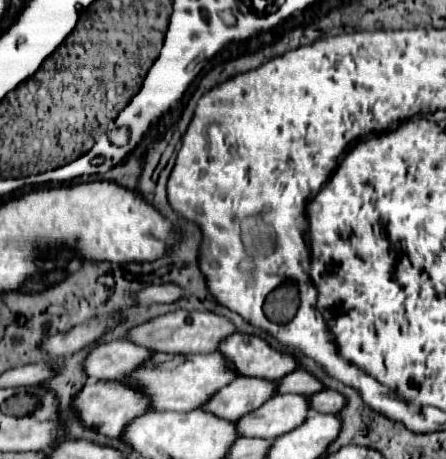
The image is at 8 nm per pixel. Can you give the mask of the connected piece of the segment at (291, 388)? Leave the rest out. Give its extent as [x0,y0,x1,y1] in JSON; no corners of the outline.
[279,370,325,396]

